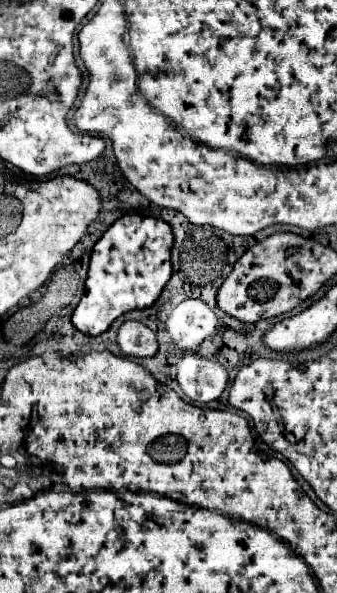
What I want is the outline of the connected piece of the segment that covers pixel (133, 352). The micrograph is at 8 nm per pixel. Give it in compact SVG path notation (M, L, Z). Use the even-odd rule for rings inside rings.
M135 320L121 324L117 342L125 356L141 356L141 358L155 356L159 350L159 342L157 342L153 330Z

